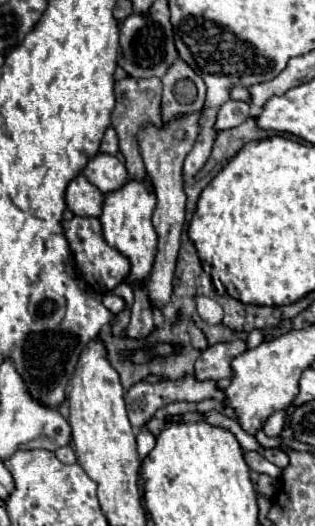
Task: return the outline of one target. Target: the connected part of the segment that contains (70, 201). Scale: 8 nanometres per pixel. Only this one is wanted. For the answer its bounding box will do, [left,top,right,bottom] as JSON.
[65,175,103,217]

